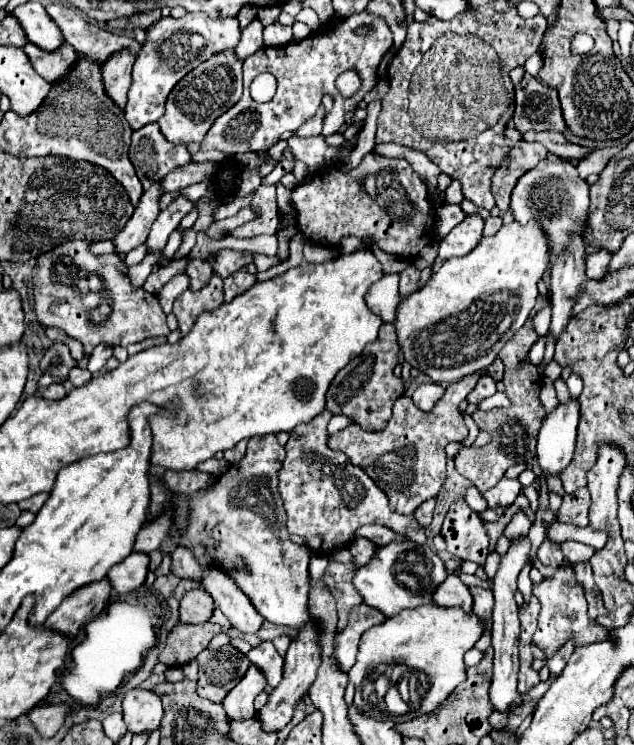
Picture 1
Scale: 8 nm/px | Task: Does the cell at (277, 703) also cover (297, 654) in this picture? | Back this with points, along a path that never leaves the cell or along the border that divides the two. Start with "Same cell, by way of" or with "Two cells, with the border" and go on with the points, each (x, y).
Same cell, by way of (300, 673)

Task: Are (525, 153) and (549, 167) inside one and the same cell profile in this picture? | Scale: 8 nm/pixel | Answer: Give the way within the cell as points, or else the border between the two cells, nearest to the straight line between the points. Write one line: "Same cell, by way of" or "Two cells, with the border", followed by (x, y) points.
Two cells, with the border (509, 207), (513, 189), (516, 187), (520, 176), (534, 168), (534, 166), (537, 166), (538, 162), (543, 160), (549, 152)

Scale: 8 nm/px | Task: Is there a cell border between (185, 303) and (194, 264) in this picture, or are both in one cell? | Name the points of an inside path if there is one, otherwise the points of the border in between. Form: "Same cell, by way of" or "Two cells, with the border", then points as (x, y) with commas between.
Two cells, with the border (189, 289), (194, 292), (201, 290), (202, 288), (204, 288), (204, 286), (208, 285), (208, 282), (210, 282), (214, 273)

